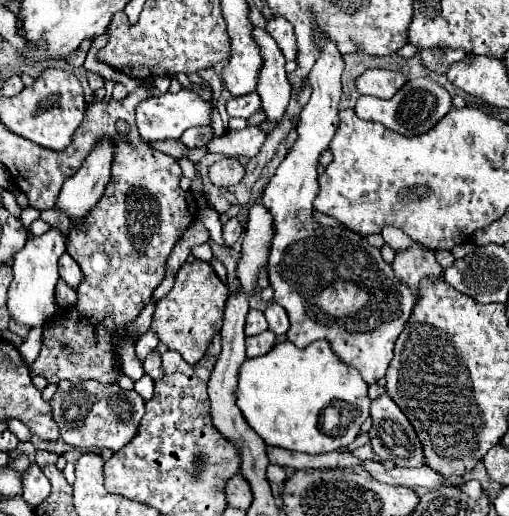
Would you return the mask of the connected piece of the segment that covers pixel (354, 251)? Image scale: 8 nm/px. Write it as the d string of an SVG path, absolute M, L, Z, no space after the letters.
M324 44L320 58L316 60L314 68L310 70L308 78L312 84L312 96L308 104L302 108L300 120L298 120L298 138L288 150L286 158L280 162L276 174L270 178L268 186L264 188L264 206L274 216L274 240L272 240L272 252L268 260L268 278L274 288L274 302L284 306L290 318L290 330L288 340L296 344L298 348L306 348L308 344L316 340L330 340L332 350L348 364L354 366L360 376L366 380L366 384L374 384L380 380L392 360L394 342L404 330L406 320L412 314L412 308L416 304L414 292L394 276L392 266L382 258L380 250L370 246L368 240L348 228L324 228L314 222L312 218L313 202L319 193L318 164L320 156L330 148L330 142L338 130L338 102L342 96L342 76L344 62L338 54L336 46Z

